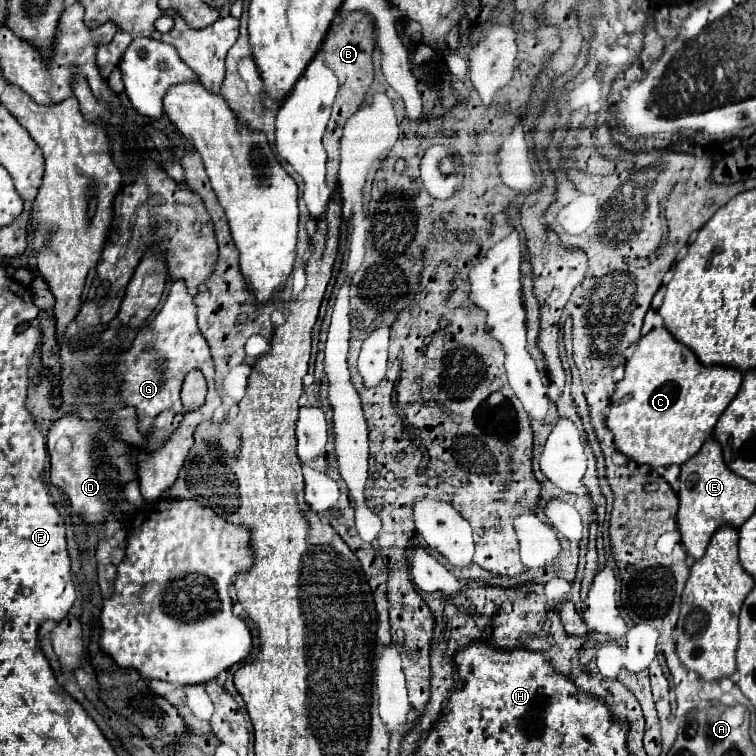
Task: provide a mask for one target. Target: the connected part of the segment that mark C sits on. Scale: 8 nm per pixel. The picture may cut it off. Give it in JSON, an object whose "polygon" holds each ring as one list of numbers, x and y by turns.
{"polygon":[[657,327,641,337,635,345,635,353,625,363,625,377,617,383,617,389,611,397,607,427,613,433,613,443,619,453,637,465,671,467,683,465,695,453,699,453,701,445,707,437,713,435,713,427,721,413,727,409,729,401,737,395,741,387,743,375,733,367,705,367,697,361,695,353,681,345,665,327]]}

